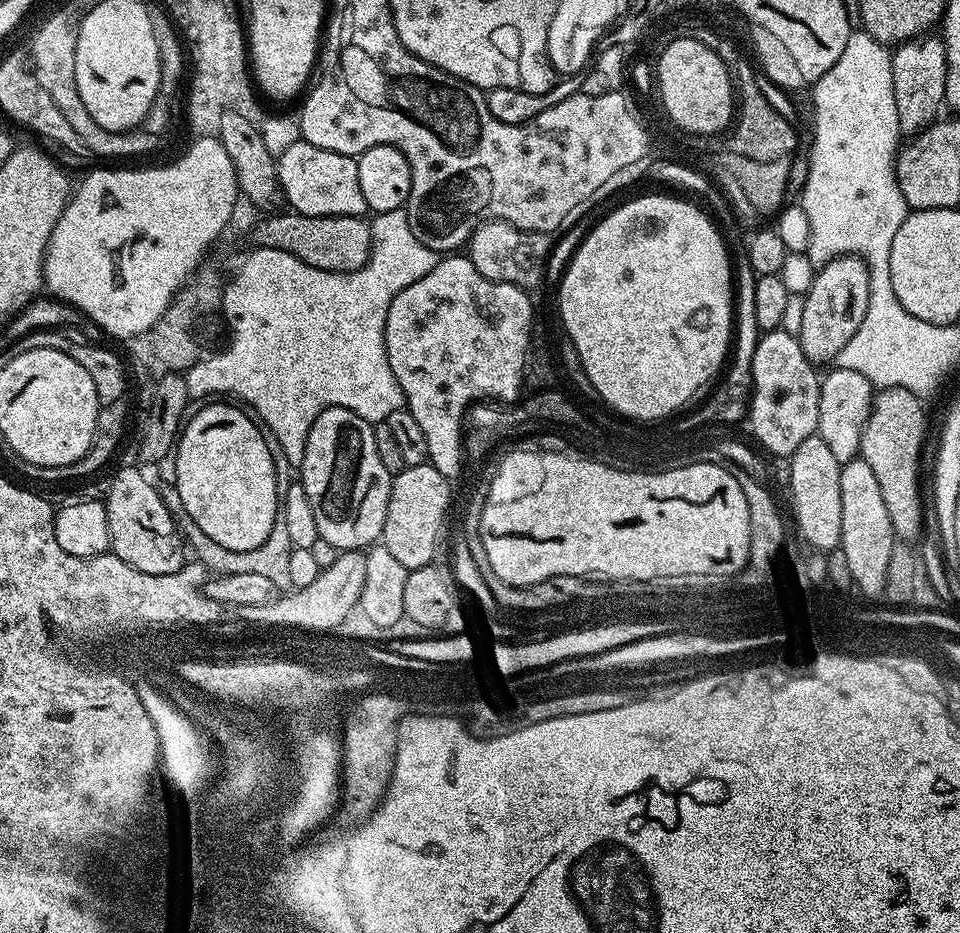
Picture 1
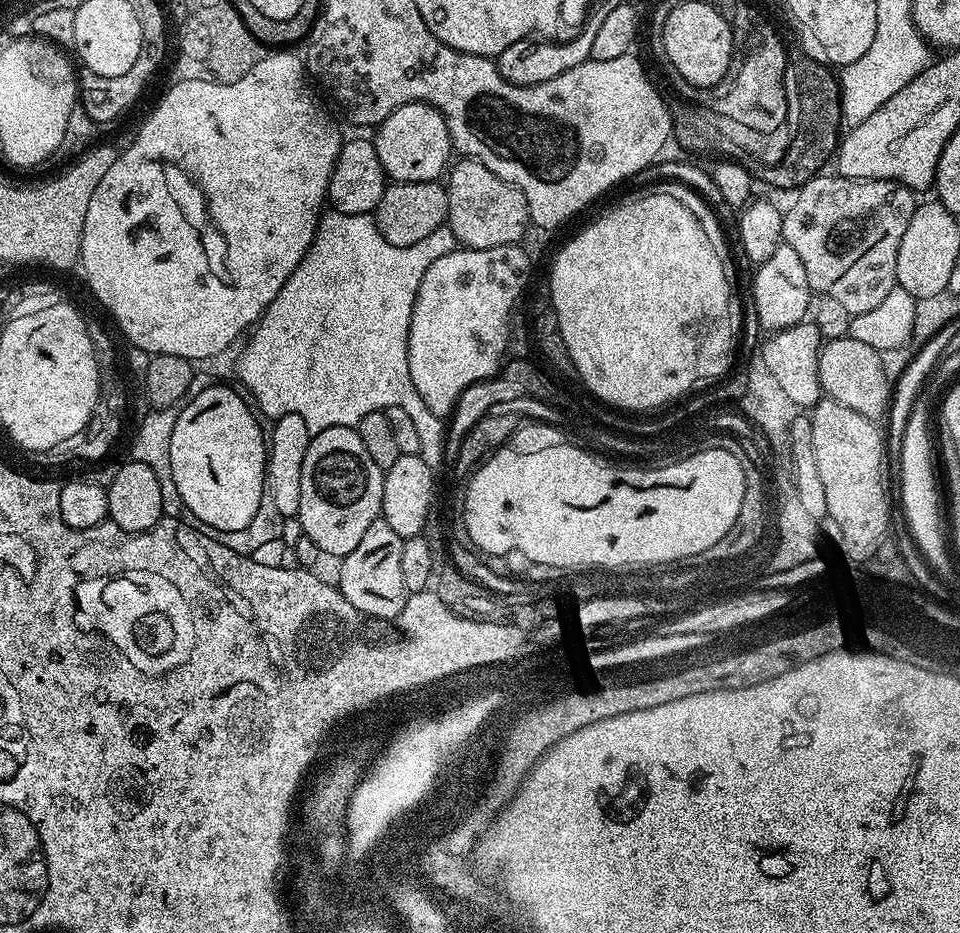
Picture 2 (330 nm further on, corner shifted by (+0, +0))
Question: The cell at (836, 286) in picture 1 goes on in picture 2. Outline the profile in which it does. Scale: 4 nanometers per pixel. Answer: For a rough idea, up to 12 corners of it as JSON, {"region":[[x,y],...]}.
{"region":[[815,176],[782,240],[849,317],[897,287],[918,197]]}

